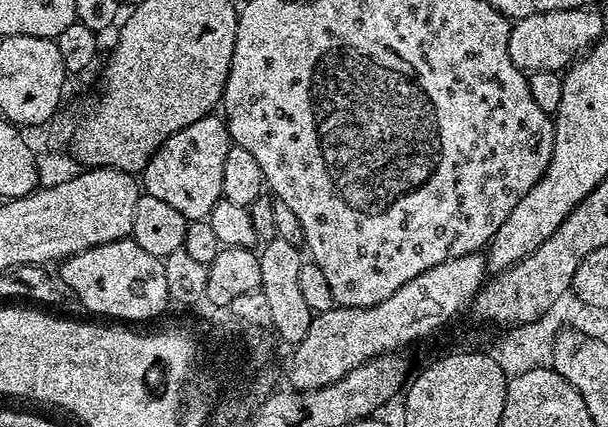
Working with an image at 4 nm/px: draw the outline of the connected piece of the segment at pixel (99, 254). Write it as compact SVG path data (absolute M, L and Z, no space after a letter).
M131 238L107 242L103 246L95 246L91 250L83 250L79 254L60 261L59 275L66 289L89 312L98 312L98 317L114 316L117 322L133 322L129 320L153 320L171 301L167 294L167 278L163 278L164 259L155 254L147 254L143 246L139 246Z

